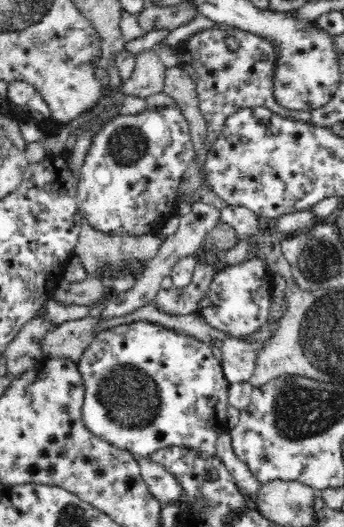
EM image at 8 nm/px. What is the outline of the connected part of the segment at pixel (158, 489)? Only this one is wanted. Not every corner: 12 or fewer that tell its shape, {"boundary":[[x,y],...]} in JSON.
{"boundary":[[150,457],[137,458],[149,493],[165,506],[183,489],[171,472]]}

